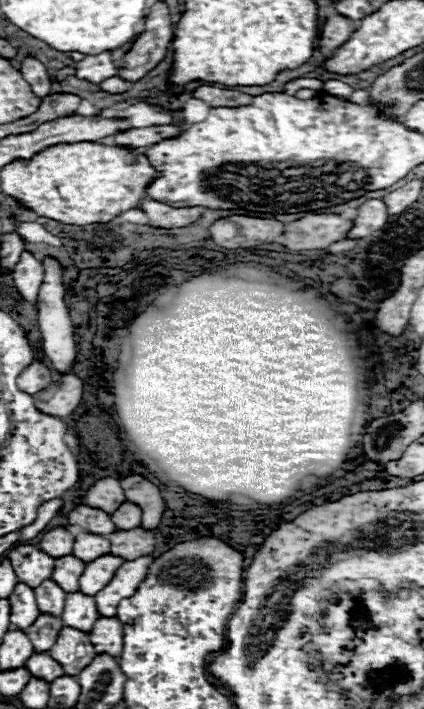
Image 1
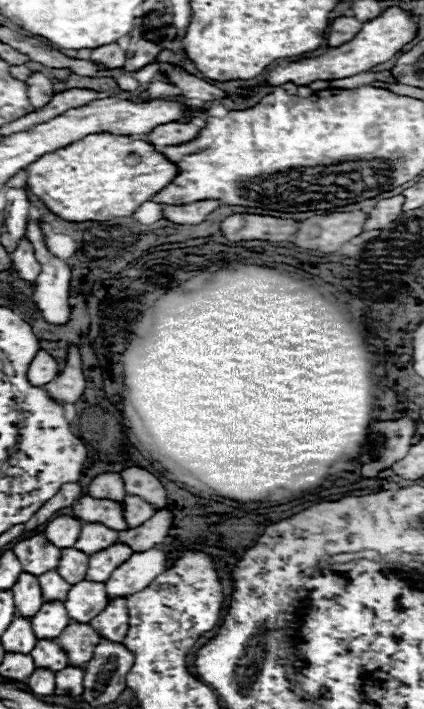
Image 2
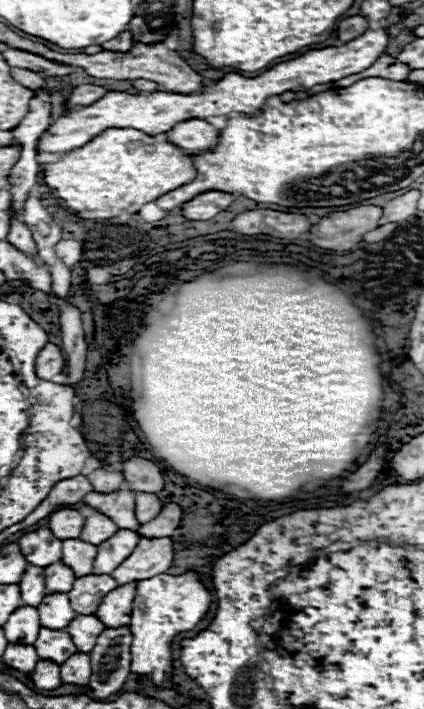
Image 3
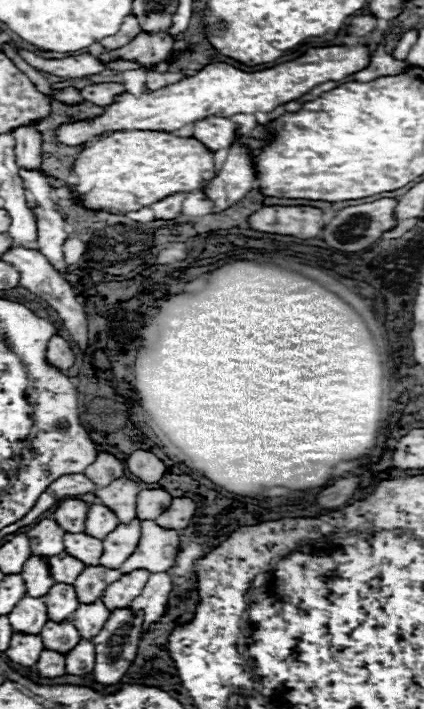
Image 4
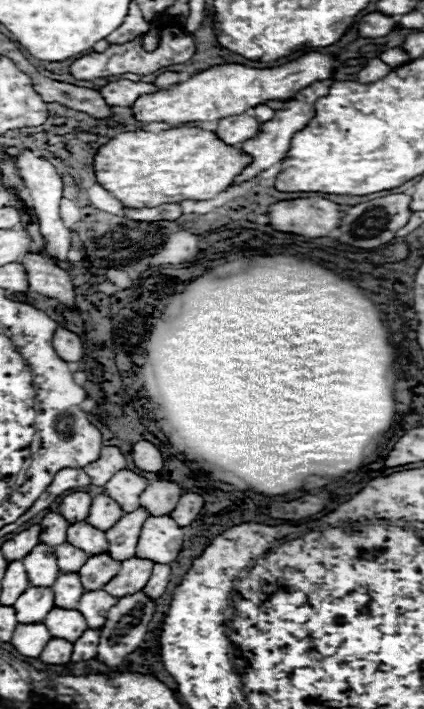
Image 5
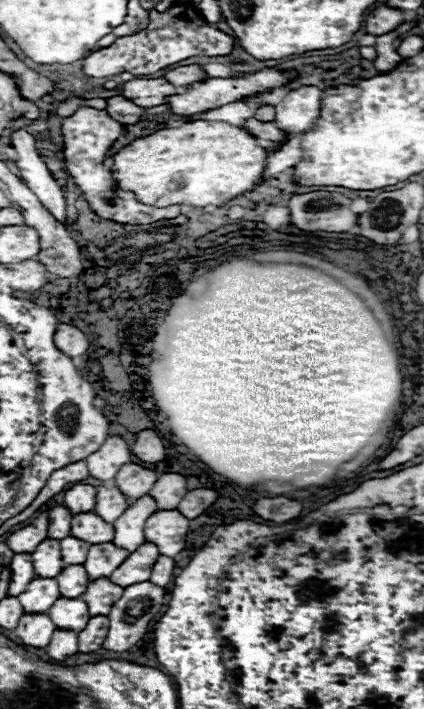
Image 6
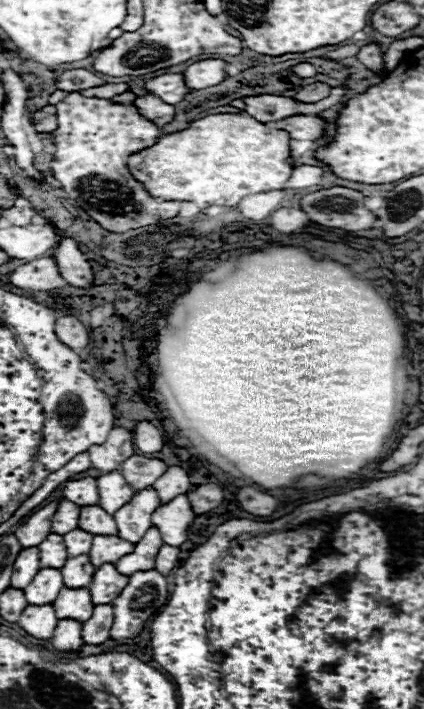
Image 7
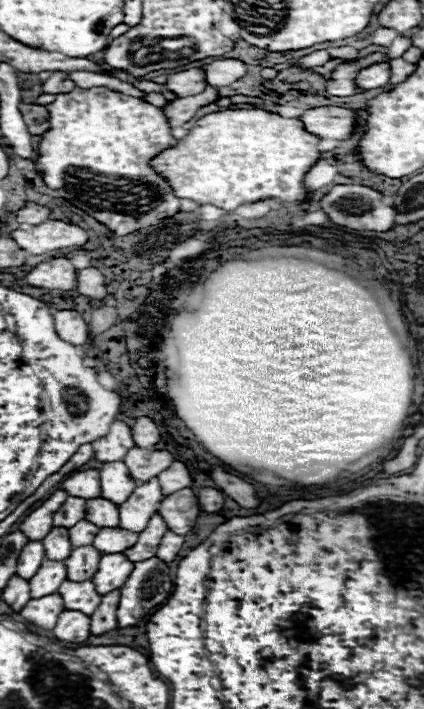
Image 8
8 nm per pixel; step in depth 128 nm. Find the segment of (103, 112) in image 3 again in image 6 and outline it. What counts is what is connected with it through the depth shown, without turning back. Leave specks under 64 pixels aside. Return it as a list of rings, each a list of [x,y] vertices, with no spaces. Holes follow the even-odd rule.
[[[266,68],[266,70],[246,74],[246,76],[236,76],[236,78],[206,78],[204,82],[196,82],[192,86],[184,88],[182,94],[174,94],[172,98],[166,98],[166,104],[170,106],[170,110],[176,116],[190,116],[190,114],[196,114],[196,112],[208,112],[208,110],[216,110],[216,108],[232,104],[232,102],[240,102],[240,100],[244,100],[248,96],[254,96],[254,94],[260,94],[264,90],[280,88],[296,76],[298,76],[298,70],[282,72],[282,70]]]

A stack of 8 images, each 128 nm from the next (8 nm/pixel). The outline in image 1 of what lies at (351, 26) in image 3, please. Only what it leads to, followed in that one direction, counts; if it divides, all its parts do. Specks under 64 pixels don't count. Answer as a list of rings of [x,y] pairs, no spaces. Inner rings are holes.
[[[332,14],[326,18],[320,32],[320,48],[340,48],[354,34],[356,24],[350,18],[340,18],[340,14]]]

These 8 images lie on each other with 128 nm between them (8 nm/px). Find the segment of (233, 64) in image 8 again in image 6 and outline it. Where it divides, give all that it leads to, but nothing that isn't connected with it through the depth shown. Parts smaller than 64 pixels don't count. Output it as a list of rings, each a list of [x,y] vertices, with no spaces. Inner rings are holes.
[[[182,66],[182,68],[176,68],[172,72],[168,72],[164,76],[172,86],[180,88],[180,86],[190,86],[194,82],[200,82],[200,80],[206,80],[208,76],[198,68],[198,66]]]

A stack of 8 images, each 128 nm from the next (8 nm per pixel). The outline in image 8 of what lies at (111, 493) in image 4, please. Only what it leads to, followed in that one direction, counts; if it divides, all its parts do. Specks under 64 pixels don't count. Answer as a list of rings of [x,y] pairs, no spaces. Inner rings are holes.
[[[132,448],[124,456],[124,464],[128,466],[128,472],[136,482],[148,482],[150,478],[164,472],[172,462],[174,462],[174,456],[168,450]]]

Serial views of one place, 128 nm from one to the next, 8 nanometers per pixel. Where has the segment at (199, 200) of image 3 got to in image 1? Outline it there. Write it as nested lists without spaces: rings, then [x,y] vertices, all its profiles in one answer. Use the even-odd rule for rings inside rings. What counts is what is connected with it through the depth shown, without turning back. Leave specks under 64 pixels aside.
[[[150,198],[140,200],[140,208],[144,210],[148,224],[156,228],[182,228],[200,218],[204,208],[194,206],[194,208],[172,208],[160,202],[154,202]]]

